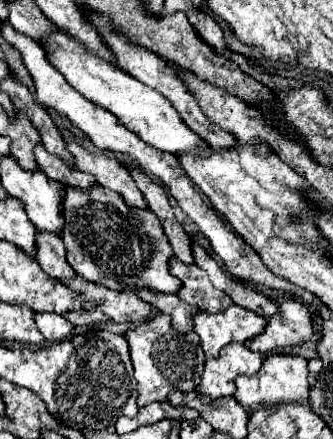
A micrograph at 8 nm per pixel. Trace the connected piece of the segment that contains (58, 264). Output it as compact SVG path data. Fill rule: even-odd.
M36 232L36 258L40 268L58 280L74 278L76 272L66 262L66 250L62 244L62 238L52 232Z

